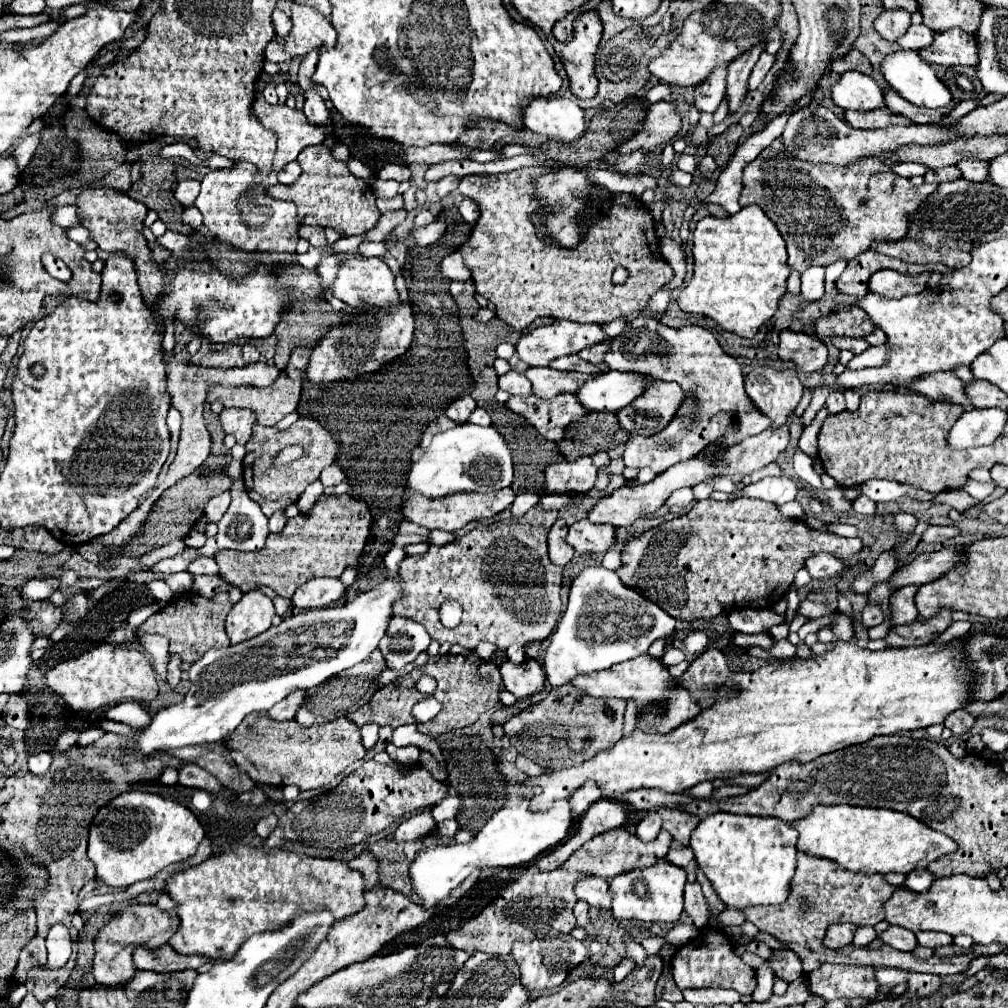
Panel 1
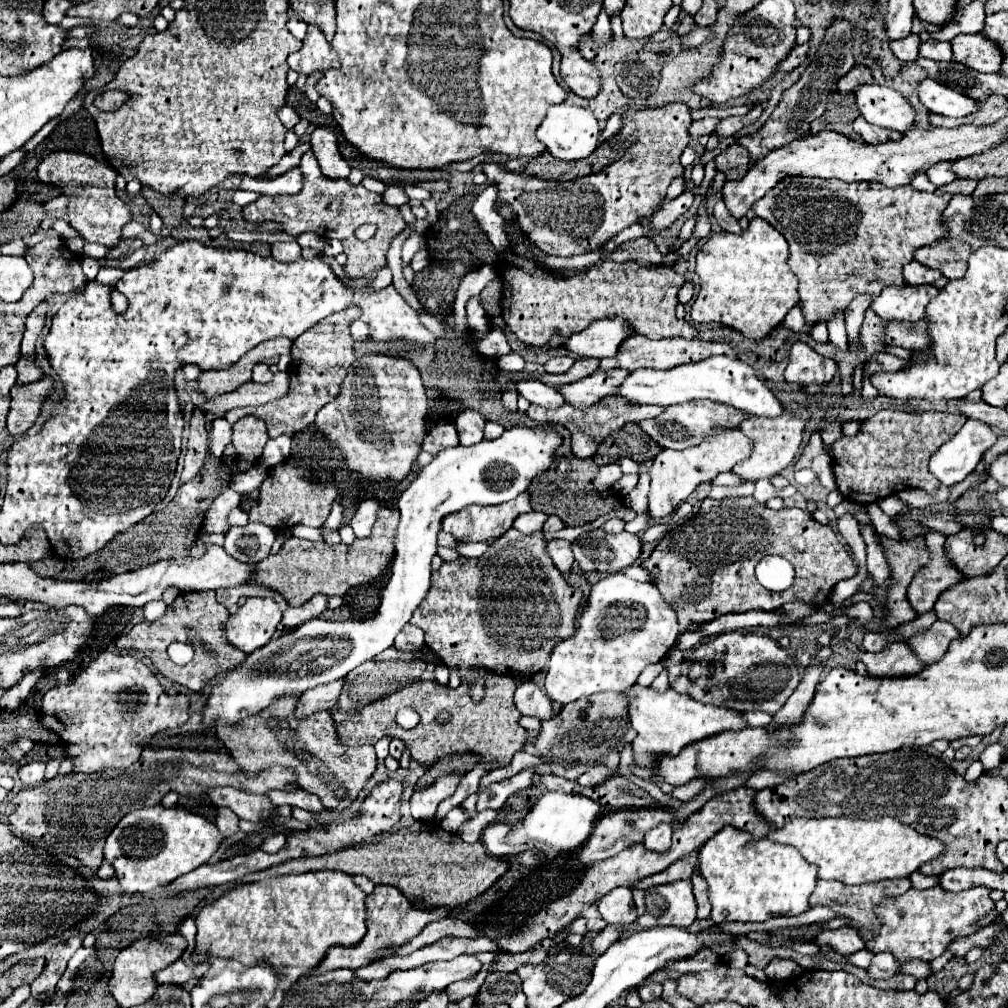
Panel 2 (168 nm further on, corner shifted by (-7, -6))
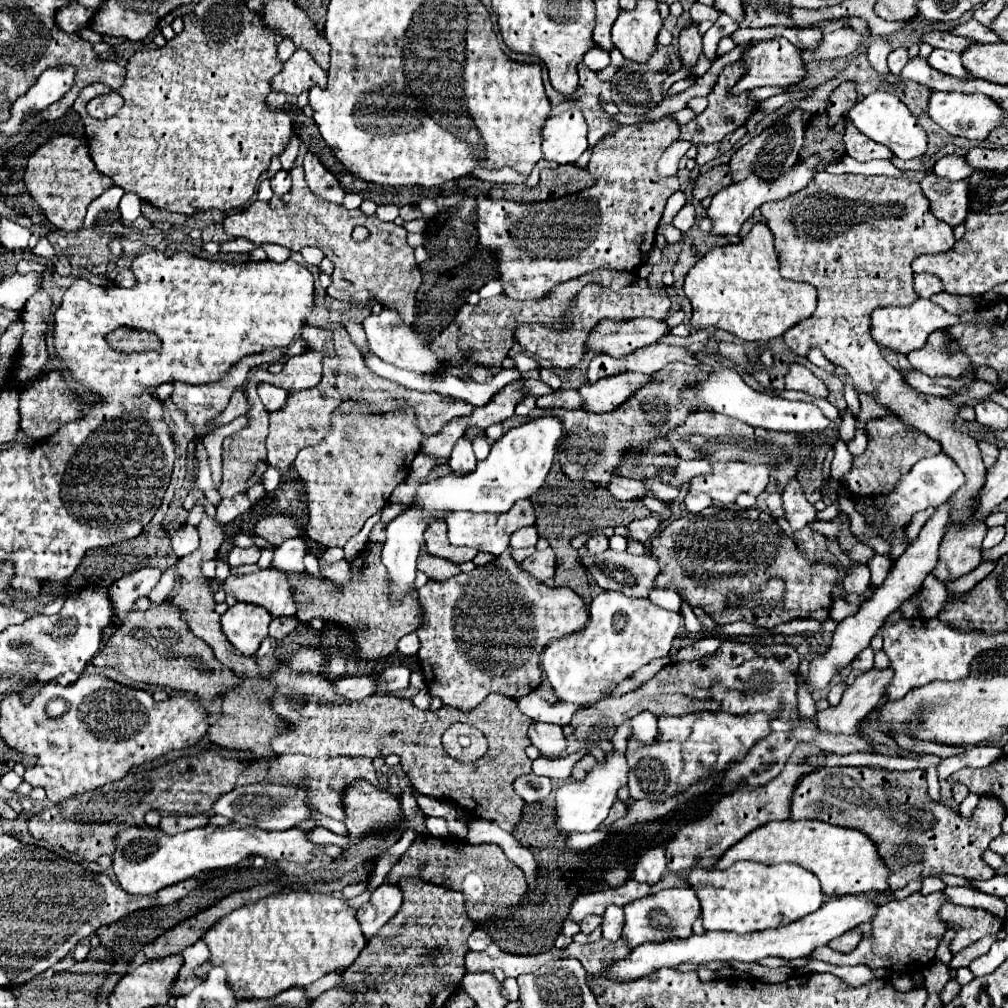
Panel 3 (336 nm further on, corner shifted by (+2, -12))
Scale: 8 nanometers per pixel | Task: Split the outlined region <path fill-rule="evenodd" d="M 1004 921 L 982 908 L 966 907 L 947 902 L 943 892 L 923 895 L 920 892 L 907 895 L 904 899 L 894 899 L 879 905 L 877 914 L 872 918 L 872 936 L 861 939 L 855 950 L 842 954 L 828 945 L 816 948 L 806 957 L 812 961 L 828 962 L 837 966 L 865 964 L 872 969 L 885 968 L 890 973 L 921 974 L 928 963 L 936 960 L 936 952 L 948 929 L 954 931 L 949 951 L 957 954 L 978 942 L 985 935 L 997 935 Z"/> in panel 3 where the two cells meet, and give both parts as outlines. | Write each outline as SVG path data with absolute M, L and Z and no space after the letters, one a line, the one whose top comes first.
M920 892L907 895L904 899L894 899L879 905L877 914L872 918L872 936L861 939L855 950L842 954L828 945L816 948L806 957L812 961L828 962L837 966L865 964L872 969L885 968L890 973L921 974L928 963L936 960L936 952L943 941L948 925L940 920L939 911L947 903L943 892L923 895Z
M951 902L945 903L938 915L948 925L948 929L954 931L954 938L949 943L952 954L968 948L985 935L997 935L1005 923L994 913L982 908L960 906Z

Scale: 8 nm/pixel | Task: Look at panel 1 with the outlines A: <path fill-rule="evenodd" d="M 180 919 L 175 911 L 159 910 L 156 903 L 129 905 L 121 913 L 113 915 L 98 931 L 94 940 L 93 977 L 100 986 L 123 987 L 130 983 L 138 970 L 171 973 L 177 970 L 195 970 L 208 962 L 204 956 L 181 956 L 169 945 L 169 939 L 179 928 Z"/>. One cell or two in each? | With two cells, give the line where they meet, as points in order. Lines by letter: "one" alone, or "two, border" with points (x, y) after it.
A: two, border (167, 944), (154, 949), (139, 946), (132, 953), (132, 961), (138, 969)

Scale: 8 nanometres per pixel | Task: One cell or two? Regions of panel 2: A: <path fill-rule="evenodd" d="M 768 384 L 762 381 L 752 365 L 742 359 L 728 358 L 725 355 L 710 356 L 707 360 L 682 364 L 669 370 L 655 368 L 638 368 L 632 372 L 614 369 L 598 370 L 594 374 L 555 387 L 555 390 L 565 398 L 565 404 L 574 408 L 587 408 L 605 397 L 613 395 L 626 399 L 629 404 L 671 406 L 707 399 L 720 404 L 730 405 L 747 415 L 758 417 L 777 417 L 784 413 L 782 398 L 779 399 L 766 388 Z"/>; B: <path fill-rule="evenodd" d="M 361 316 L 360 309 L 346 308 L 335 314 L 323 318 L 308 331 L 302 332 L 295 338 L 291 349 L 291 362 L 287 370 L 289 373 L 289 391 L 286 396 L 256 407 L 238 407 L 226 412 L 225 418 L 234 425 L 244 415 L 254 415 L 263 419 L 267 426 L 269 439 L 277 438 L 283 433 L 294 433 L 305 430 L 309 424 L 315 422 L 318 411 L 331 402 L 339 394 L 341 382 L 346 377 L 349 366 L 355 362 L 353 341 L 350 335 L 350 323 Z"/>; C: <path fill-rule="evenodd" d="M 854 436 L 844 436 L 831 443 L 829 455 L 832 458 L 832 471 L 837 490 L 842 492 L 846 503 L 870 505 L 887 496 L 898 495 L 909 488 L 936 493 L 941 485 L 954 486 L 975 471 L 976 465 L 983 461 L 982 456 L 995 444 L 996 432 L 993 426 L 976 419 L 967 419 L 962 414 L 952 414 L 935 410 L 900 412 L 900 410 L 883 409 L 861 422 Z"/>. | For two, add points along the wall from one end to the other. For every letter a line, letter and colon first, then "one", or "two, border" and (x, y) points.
A: two, border (629, 372), (621, 384), (614, 390), (614, 394)
B: one
C: two, border (965, 417), (961, 422), (959, 430), (928, 460), (929, 472), (941, 484)

